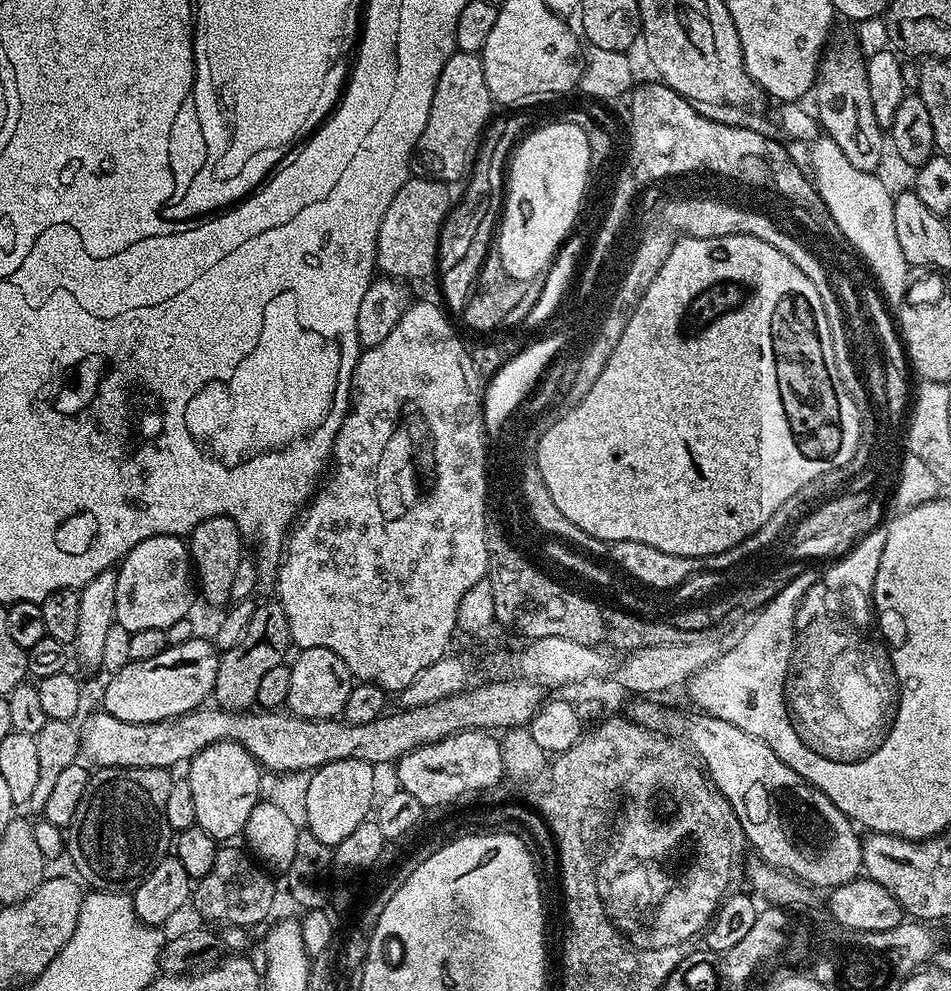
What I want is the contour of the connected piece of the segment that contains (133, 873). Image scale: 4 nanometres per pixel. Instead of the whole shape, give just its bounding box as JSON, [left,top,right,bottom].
[66,768,174,893]

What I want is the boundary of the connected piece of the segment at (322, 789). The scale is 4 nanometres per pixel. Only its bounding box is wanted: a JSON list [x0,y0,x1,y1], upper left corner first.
[306,760,376,846]

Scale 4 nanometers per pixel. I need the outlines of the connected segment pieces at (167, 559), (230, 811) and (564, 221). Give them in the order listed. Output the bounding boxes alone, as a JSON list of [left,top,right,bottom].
[[115,536,194,633],[186,740,262,842],[495,122,590,280]]

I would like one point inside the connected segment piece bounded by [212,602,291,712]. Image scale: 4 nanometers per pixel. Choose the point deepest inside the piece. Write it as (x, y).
(263, 645)

